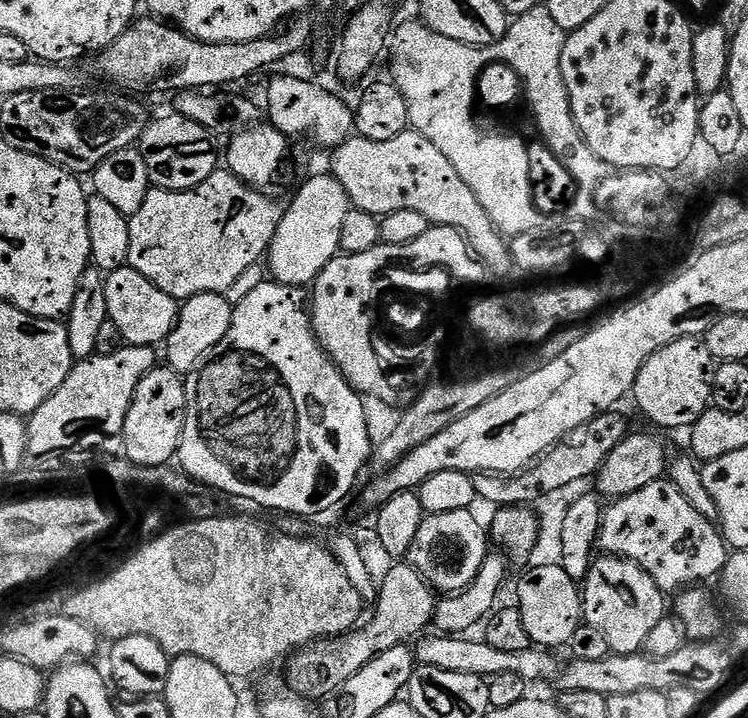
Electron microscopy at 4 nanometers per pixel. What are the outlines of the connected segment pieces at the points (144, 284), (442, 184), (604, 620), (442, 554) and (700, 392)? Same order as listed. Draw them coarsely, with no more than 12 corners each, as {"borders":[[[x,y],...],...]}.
{"borders":[[[125,266],[107,273],[108,318],[125,345],[156,348],[178,301]],[[409,130],[331,153],[349,205],[456,228],[489,269],[510,244],[446,154]],[[593,559],[583,623],[618,656],[640,652],[666,615],[642,566]],[[472,510],[425,515],[407,563],[466,591],[490,551]],[[698,336],[662,346],[631,395],[660,428],[691,429],[712,404]]]}

